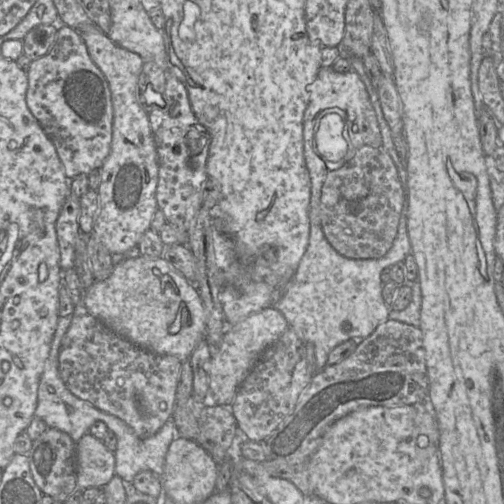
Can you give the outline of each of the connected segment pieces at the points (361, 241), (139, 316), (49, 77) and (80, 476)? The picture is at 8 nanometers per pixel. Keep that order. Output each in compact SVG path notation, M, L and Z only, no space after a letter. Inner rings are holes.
M363 146L340 168L329 171L322 187L320 220L328 243L349 259L379 259L398 233L404 191L397 168L382 147Z
M141 255L116 263L113 272L107 279L97 280L87 289L84 305L92 316L112 331L136 346L159 355L189 361L196 346L201 341L205 341L206 314L198 289L163 258Z
M57 24L56 41L43 57L32 61L26 73L26 104L52 143L67 178L88 174L100 168L110 153L113 124L113 103L110 87L102 71L92 60L80 33Z
M85 434L76 442L77 454L77 489L86 490L87 488L102 489L115 476L115 456L114 452L105 447L102 440Z

